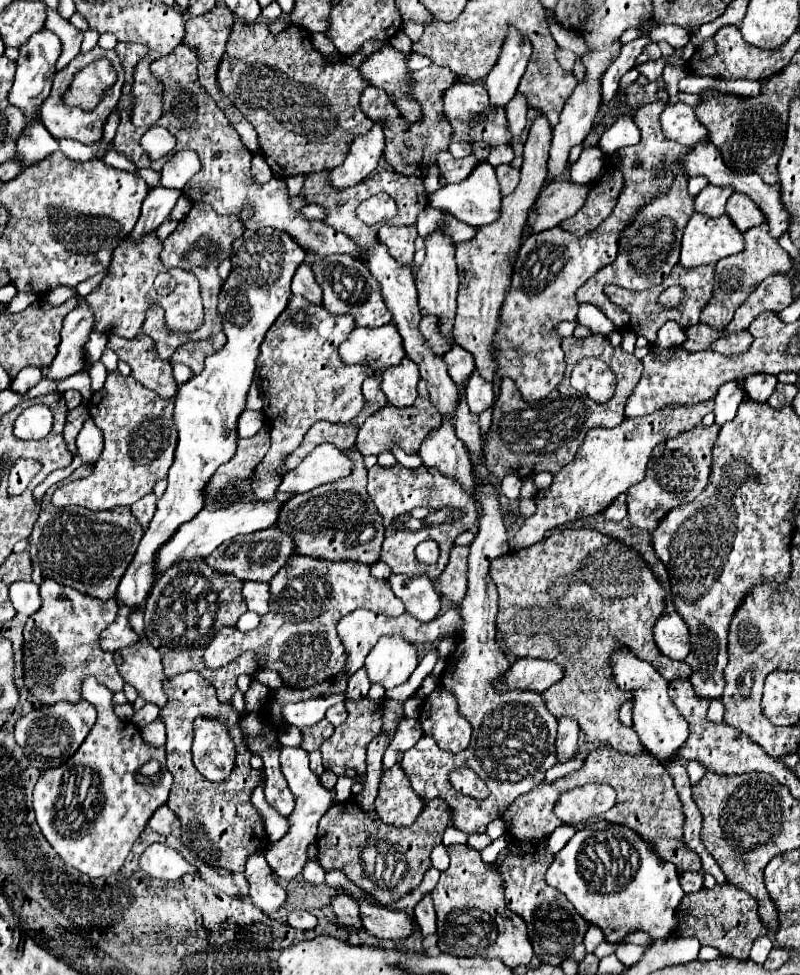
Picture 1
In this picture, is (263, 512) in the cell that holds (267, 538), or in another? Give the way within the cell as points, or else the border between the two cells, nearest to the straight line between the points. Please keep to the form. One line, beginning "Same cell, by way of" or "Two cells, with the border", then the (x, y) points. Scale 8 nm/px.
Two cells, with the border (205, 560), (225, 541), (276, 526)

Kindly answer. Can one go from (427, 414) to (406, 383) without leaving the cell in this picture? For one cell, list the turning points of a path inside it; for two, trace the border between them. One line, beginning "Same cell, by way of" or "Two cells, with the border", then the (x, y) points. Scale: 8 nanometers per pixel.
Two cells, with the border (388, 404), (395, 405), (395, 407), (398, 408), (411, 407), (411, 405), (415, 403), (415, 399), (417, 399), (418, 384), (420, 378)

